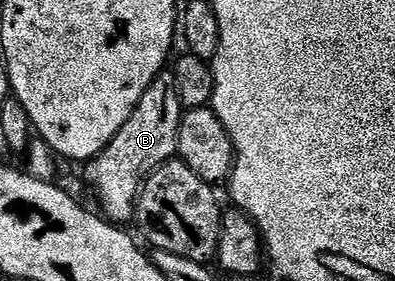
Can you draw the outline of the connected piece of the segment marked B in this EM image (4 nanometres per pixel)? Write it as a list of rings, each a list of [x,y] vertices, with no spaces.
[[[161,72],[157,76],[156,81],[150,84],[150,88],[142,96],[142,100],[138,100],[138,108],[130,116],[130,120],[126,120],[126,124],[122,124],[122,128],[114,136],[114,140],[110,140],[110,144],[97,156],[91,159],[83,167],[84,174],[88,177],[88,182],[92,185],[92,190],[96,193],[96,198],[100,201],[99,209],[102,211],[103,217],[107,218],[113,224],[128,224],[136,217],[136,202],[140,198],[140,192],[144,189],[145,182],[159,166],[166,162],[173,161],[177,157],[178,147],[180,145],[180,116],[182,107],[180,105],[180,97],[176,91],[176,81],[171,72]]]

